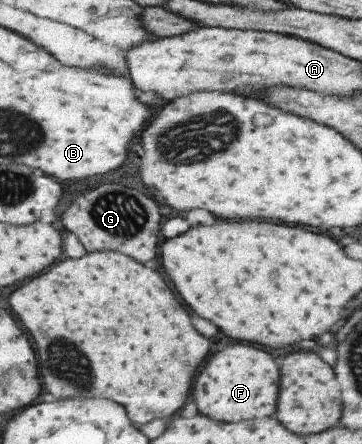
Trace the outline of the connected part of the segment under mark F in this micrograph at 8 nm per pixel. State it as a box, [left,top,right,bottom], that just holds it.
[194,342,278,422]

